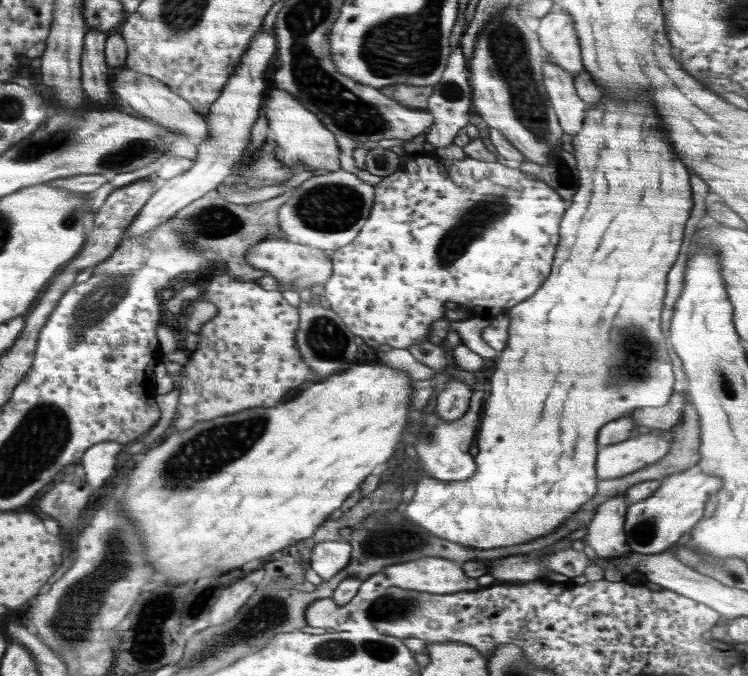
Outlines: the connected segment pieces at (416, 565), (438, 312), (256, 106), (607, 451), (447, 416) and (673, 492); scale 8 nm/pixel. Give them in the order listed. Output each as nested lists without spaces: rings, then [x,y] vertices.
[[[420,558],[414,562],[394,564],[381,570],[381,573],[387,576],[387,586],[432,594],[452,594],[458,590],[478,588],[476,580],[468,580],[456,562],[446,558]]]
[[[435,155],[418,156],[412,160],[402,160],[399,168],[388,176],[384,176],[380,184],[373,186],[375,199],[372,205],[370,216],[366,219],[360,232],[355,236],[346,248],[337,248],[330,258],[332,262],[332,276],[324,285],[324,297],[329,302],[329,307],[344,320],[348,330],[354,336],[360,336],[368,346],[378,348],[378,346],[392,346],[392,348],[410,348],[412,344],[420,344],[428,340],[430,326],[438,319],[442,319],[445,302],[456,302],[472,306],[480,313],[485,313],[491,320],[493,317],[505,313],[516,304],[532,296],[547,279],[551,273],[554,254],[559,237],[560,220],[568,210],[570,198],[562,198],[552,187],[542,183],[536,176],[522,172],[518,167],[514,168],[501,160],[488,162],[484,160],[474,160],[464,157],[460,161],[441,160]]]
[[[261,29],[253,36],[249,49],[243,54],[241,63],[235,73],[222,88],[220,96],[212,103],[209,113],[204,117],[208,126],[208,139],[198,144],[196,160],[192,168],[174,179],[161,181],[146,204],[140,209],[136,218],[130,223],[124,236],[143,236],[149,230],[155,230],[163,222],[174,216],[179,210],[198,200],[206,193],[215,192],[218,186],[225,183],[227,176],[246,154],[246,148],[252,138],[252,128],[259,118],[259,110],[264,104],[268,88],[264,74],[270,66],[270,60],[276,54],[276,37],[273,31]]]
[[[645,429],[636,437],[605,446],[602,452],[598,452],[596,460],[598,478],[606,480],[626,476],[660,460],[669,449],[666,433],[654,434],[652,430]]]
[[[452,379],[442,392],[437,394],[435,413],[447,421],[458,420],[468,412],[473,390],[463,381]]]
[[[697,464],[684,472],[667,476],[652,496],[628,505],[624,534],[629,547],[638,554],[663,553],[676,544],[682,534],[694,528],[694,525],[703,517],[704,504],[708,500],[714,500],[715,494],[721,488],[720,477],[704,474]]]

